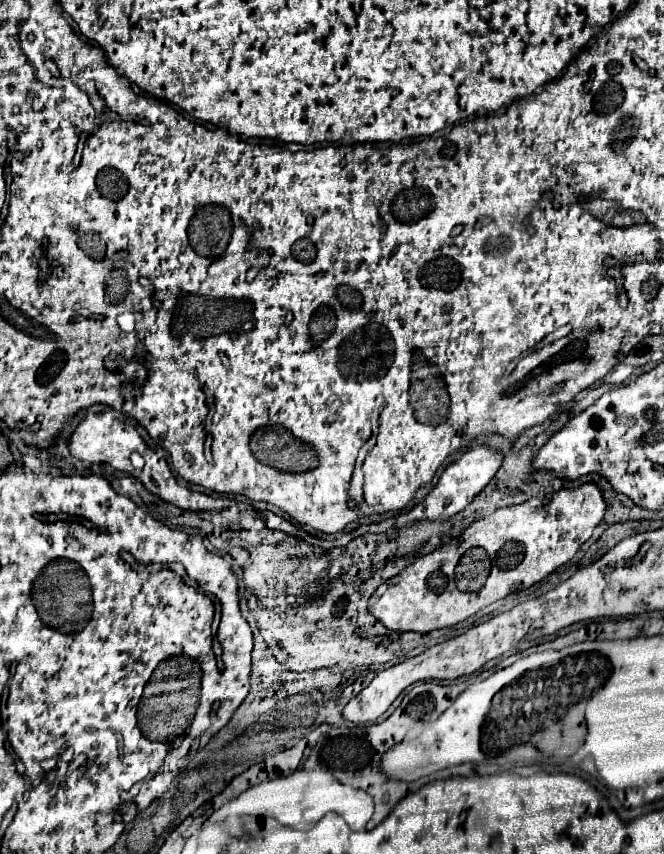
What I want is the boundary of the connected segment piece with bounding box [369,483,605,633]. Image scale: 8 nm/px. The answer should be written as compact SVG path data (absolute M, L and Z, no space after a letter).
M583 483L573 489L561 489L545 497L533 497L521 505L497 509L493 515L473 521L459 537L437 547L433 553L419 557L399 575L385 581L369 599L369 613L391 631L429 633L441 627L453 627L463 619L475 615L479 609L507 597L515 583L531 587L557 567L567 563L579 547L591 537L593 529L605 515L605 501L595 483Z

